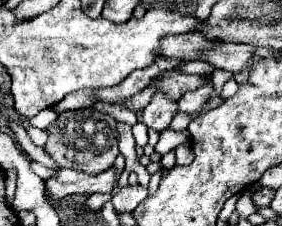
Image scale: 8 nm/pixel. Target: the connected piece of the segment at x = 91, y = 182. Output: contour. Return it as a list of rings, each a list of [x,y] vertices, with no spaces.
[[[114,168],[98,174],[88,176],[78,170],[60,170],[56,176],[44,180],[44,196],[48,202],[58,202],[64,196],[70,194],[94,194],[94,192],[112,192],[112,188],[118,184],[118,178],[114,174]]]

